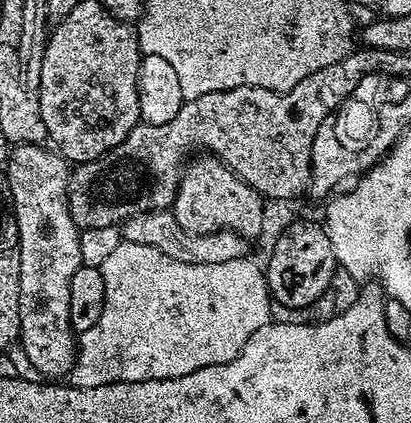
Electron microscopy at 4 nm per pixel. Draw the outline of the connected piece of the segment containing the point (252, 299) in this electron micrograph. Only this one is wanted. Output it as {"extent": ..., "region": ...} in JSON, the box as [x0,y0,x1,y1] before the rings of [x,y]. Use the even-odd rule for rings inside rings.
{"extent":[67,239,275,389],"region":[[[123,239],[104,259],[100,270],[105,288],[103,315],[99,315],[95,327],[80,334],[73,368],[67,374],[68,384],[80,389],[120,381],[175,379],[203,367],[227,363],[243,351],[247,339],[251,339],[259,327],[270,324],[272,317],[269,316],[275,310],[264,268],[249,257],[231,259],[227,263],[179,263],[155,247],[143,247],[143,243]]]}

